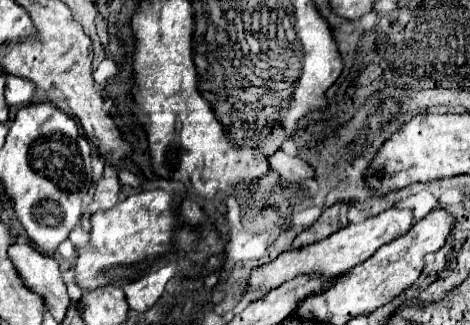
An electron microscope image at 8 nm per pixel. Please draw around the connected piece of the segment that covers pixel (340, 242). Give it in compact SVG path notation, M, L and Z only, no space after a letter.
M390 208L390 210L380 212L378 216L372 216L360 224L348 224L346 228L334 232L332 236L328 236L320 242L308 244L304 248L298 248L298 250L282 252L272 262L252 268L244 294L256 294L258 292L258 296L254 300L260 300L272 288L278 288L286 280L292 280L300 274L312 276L312 274L320 272L320 276L326 276L326 278L340 276L340 272L346 272L346 270L354 268L356 264L364 262L366 258L370 258L382 244L392 242L398 234L406 234L412 228L412 224L414 224L414 218L412 218L412 210L408 210L408 208Z

